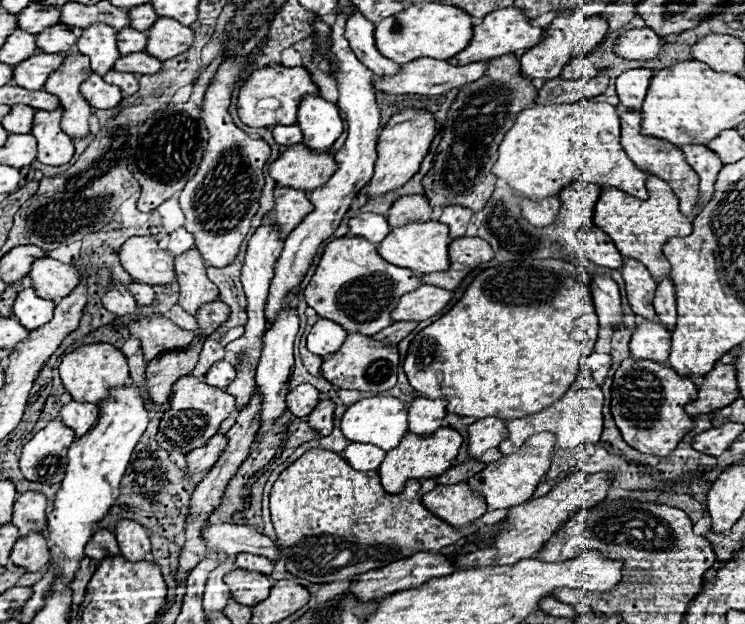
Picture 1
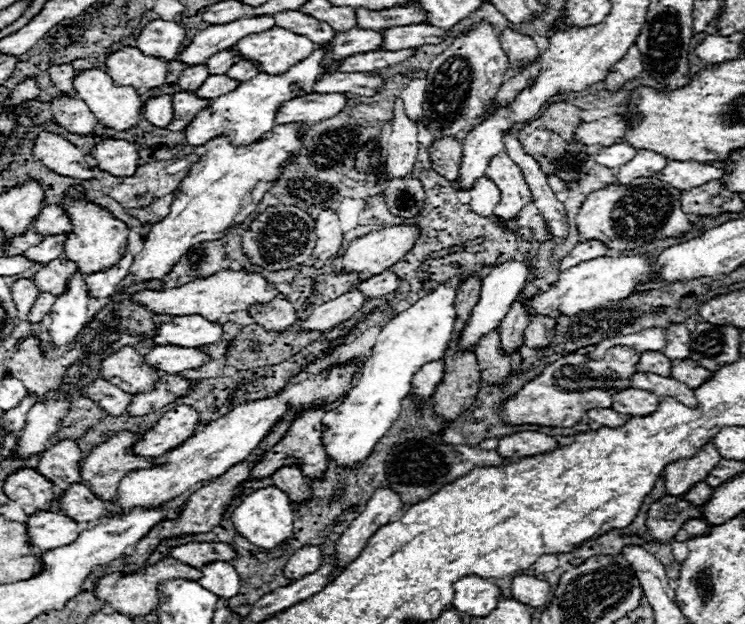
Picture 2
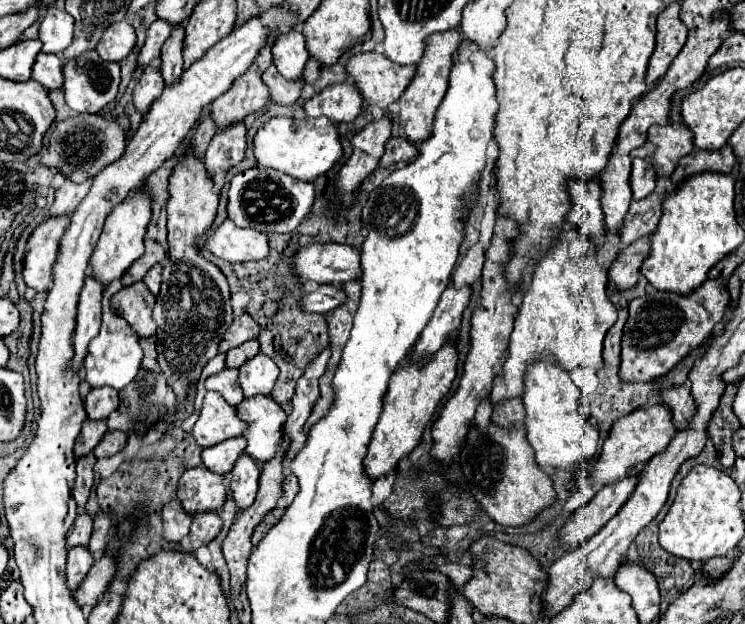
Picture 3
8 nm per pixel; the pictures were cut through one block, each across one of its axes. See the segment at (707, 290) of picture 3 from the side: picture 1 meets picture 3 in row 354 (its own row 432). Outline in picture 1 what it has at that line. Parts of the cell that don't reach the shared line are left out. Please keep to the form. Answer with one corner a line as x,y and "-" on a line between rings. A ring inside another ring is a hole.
626,358
612,378
610,410
628,446
644,454
668,456
694,426
694,418
684,412
684,406
698,396
694,388
686,376
678,376
668,364

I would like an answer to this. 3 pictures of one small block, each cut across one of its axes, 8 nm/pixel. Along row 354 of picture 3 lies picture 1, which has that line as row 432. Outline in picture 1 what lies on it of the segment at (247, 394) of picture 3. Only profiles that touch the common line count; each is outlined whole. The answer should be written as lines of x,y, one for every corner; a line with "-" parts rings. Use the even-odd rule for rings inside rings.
296,292
290,294
286,312
280,312
278,314
278,320
274,322
274,326
264,336
262,358
260,358
258,370
256,370
256,386
258,386
260,394
262,394
262,416
260,416
260,428
258,428
256,436
254,436
252,448
256,448
258,440
262,440
262,436
266,434
266,430
270,430
276,424
276,420
286,410
286,394
288,394
286,380
290,378
290,372
294,370
294,338
298,334
298,324
300,324
298,316
294,314
294,308
292,308
294,300
296,300

